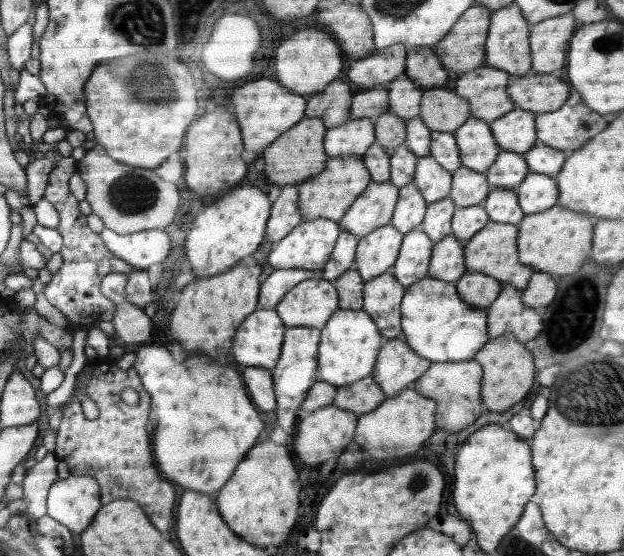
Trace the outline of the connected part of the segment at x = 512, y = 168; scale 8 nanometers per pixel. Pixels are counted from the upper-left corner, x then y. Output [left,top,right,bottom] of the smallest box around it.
[485,150,529,189]

